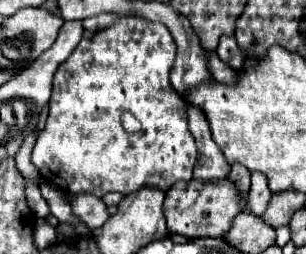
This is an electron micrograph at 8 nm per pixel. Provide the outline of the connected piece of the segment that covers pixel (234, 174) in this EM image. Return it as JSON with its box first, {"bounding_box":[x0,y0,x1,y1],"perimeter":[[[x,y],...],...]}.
{"bounding_box":[227,163,251,201],"perimeter":[[[233,163],[231,165],[231,171],[229,171],[229,177],[227,177],[229,181],[235,181],[239,185],[239,191],[241,191],[241,199],[243,201],[247,199],[247,191],[249,191],[249,175],[251,175],[249,169],[245,169],[239,163]]]}

